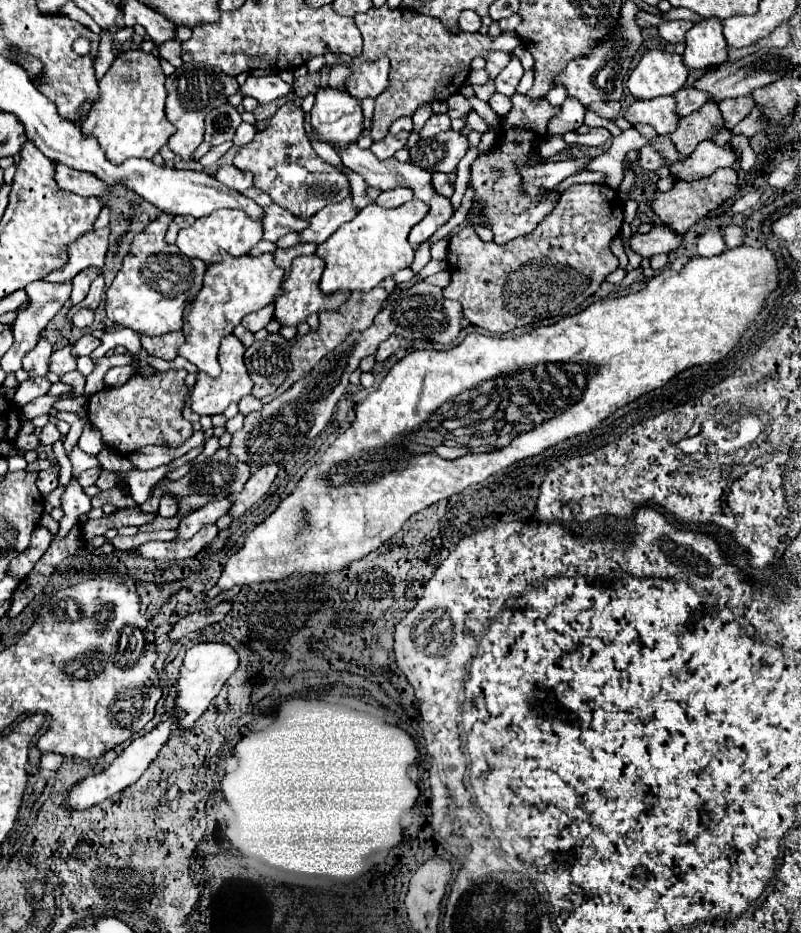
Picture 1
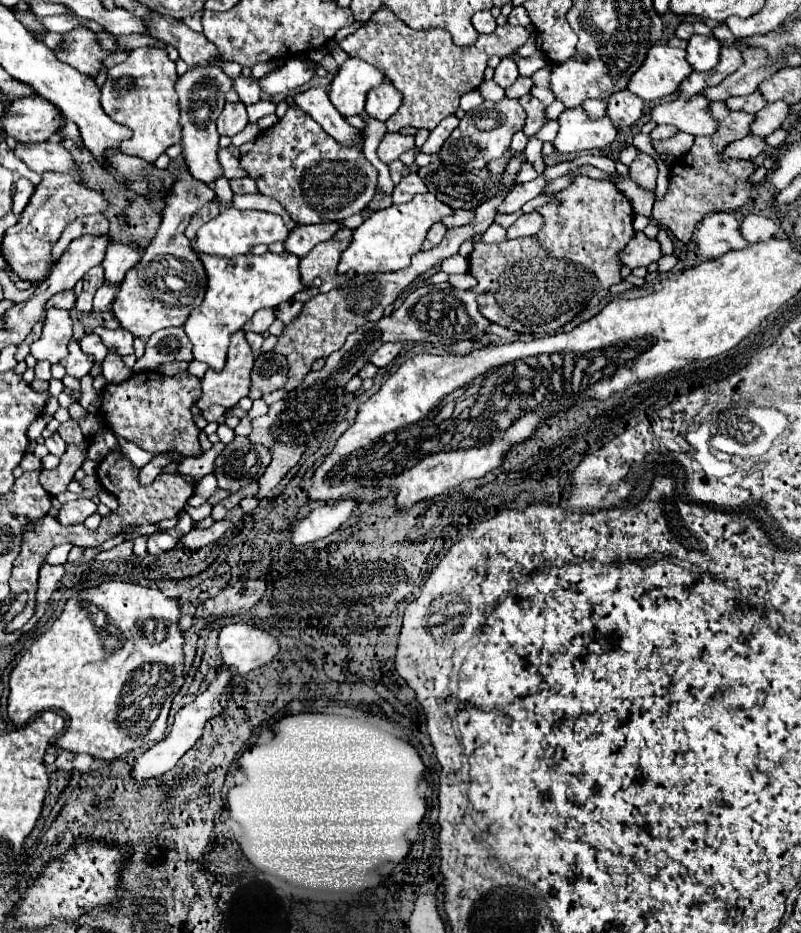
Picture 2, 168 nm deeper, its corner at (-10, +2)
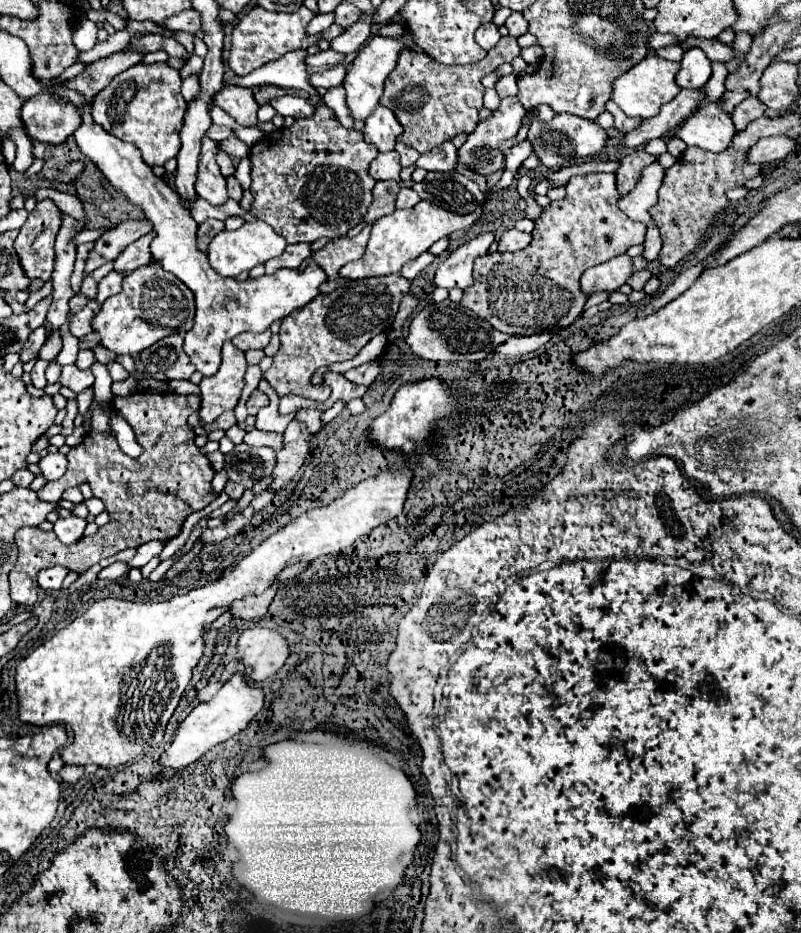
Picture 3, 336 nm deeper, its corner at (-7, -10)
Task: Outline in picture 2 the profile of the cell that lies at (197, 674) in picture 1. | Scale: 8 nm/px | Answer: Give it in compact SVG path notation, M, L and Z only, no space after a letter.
M229 624L219 630L217 650L221 664L237 670L239 676L265 666L279 654L279 642L261 628L249 624Z

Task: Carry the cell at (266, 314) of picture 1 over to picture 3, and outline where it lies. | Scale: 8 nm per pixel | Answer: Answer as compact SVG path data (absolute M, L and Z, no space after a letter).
M266 330L266 332L260 332L260 334L252 334L252 332L246 332L246 334L240 334L236 338L232 338L232 344L240 350L252 350L252 348L266 348L268 342L270 342L270 336L272 332Z

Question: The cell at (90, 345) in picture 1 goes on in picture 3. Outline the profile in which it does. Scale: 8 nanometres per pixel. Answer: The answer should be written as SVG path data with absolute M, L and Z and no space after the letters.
M80 350L80 352L78 352L76 366L78 366L80 370L86 370L86 368L90 368L94 362L96 362L96 358L94 358L94 352L92 352L92 350Z

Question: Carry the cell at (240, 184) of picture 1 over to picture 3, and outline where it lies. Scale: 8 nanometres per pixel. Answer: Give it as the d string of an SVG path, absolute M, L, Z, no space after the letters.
M218 146L218 154L216 154L216 162L218 162L218 166L220 166L220 170L222 170L222 174L224 176L230 176L230 174L234 174L234 164L232 164L232 160L230 160L230 156Z

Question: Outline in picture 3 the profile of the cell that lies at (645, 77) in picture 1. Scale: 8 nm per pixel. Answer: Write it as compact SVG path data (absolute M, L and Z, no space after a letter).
M648 54L640 60L632 70L620 74L616 82L612 82L612 102L616 102L628 116L656 116L664 102L670 102L680 90L676 88L674 76L680 70L676 62L658 58L656 54Z

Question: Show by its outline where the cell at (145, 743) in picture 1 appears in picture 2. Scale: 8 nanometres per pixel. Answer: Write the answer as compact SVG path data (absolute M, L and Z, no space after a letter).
M223 670L211 684L205 692L201 692L191 704L185 704L177 714L175 714L175 720L173 720L173 726L171 726L171 732L167 738L163 738L161 742L157 742L153 748L149 748L147 752L143 752L141 756L137 756L133 768L131 768L131 780L141 784L149 778L155 778L155 776L161 776L165 774L167 770L171 770L177 760L201 738L203 734L203 726L209 718L213 718L215 714L219 714L225 706L227 706L227 700L231 698L231 686L229 686L229 680L231 680L231 674L227 670Z

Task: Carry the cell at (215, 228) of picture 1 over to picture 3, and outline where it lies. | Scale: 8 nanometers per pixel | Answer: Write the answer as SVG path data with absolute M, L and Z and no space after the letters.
M252 220L246 222L242 228L238 230L222 230L220 234L214 236L214 240L208 246L208 260L212 264L212 268L220 274L220 276L230 276L236 278L240 272L252 270L258 264L266 264L268 260L280 256L286 248L286 238L276 234L268 224L264 224L262 220Z

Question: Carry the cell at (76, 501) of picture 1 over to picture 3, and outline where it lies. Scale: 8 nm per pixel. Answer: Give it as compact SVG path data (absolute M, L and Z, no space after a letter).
M68 516L64 520L58 518L58 522L54 524L54 532L56 532L56 536L58 536L60 542L72 544L72 542L76 542L76 540L82 538L86 524L88 524L86 520L76 518L76 516Z

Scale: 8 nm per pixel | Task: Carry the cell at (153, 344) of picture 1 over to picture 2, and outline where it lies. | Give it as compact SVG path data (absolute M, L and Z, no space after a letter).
M165 328L149 338L149 342L145 344L145 356L135 362L133 370L155 370L161 364L177 360L193 360L191 342L183 328Z

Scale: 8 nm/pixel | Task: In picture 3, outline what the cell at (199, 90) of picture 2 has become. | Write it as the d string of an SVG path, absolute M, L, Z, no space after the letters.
M210 138L202 140L196 194L208 200L210 204L224 204L228 200L226 180L220 174L220 168L216 164L216 142L212 142Z

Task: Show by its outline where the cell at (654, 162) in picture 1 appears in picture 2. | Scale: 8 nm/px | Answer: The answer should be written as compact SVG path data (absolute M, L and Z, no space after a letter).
M639 152L635 162L629 166L629 176L637 186L651 192L655 188L655 178L657 178L657 160L649 154Z

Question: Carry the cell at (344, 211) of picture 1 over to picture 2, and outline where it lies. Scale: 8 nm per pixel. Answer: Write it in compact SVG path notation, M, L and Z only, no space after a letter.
M321 222L321 224L315 224L315 226L295 226L289 232L285 246L291 254L303 258L315 244L331 240L331 236L337 230L341 230L339 222Z

